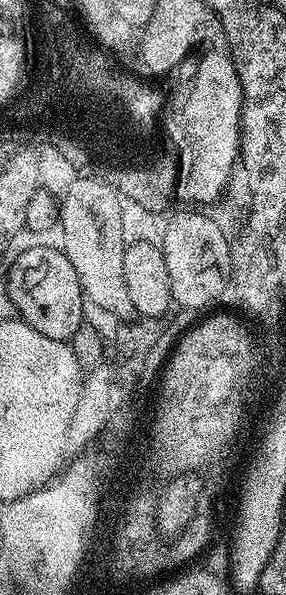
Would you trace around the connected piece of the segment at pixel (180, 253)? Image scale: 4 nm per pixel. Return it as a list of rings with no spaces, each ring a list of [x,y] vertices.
[[[198,209],[186,210],[190,211],[178,211],[167,221],[166,232],[160,238],[164,265],[168,265],[172,300],[190,311],[210,309],[210,299],[222,290],[226,275],[226,245],[218,228],[207,222],[206,213]]]

